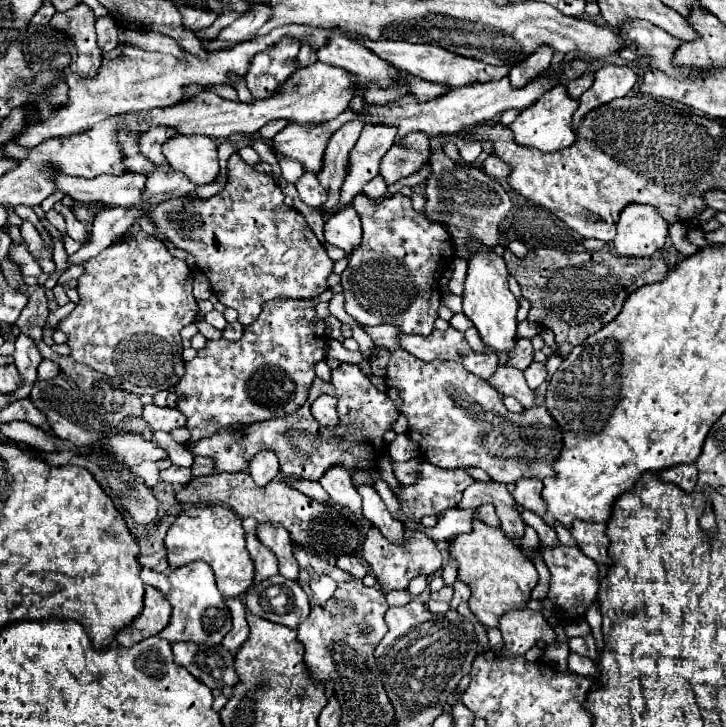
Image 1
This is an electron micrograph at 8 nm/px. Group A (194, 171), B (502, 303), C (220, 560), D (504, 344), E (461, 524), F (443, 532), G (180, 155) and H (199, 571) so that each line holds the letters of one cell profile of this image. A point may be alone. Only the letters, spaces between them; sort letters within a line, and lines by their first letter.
A G
B D
C
E F
H

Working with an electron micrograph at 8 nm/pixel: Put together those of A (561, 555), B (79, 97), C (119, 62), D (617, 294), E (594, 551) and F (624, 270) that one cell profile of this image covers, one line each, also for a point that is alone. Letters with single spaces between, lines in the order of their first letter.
A
B C
D F
E

